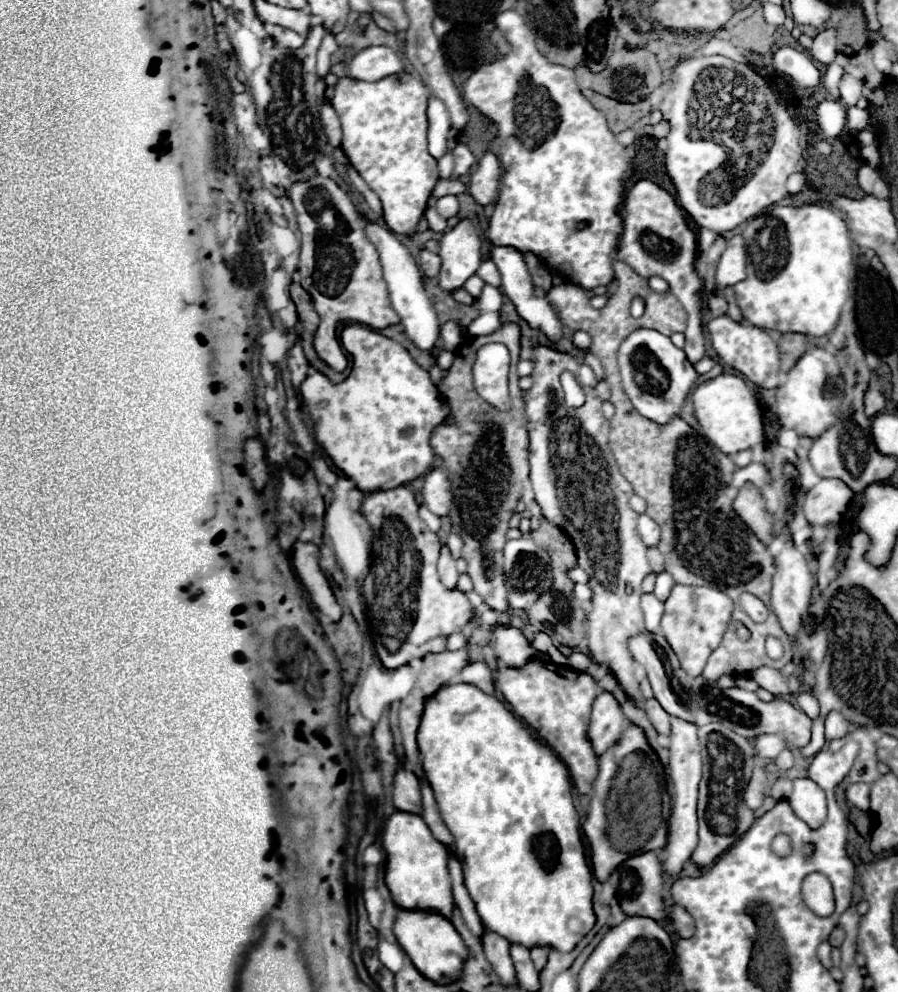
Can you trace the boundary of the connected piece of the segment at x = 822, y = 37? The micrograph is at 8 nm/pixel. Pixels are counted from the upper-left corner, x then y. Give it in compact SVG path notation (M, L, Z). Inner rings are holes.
M825 28L823 32L819 32L813 38L813 46L811 46L809 52L821 64L831 64L835 60L835 54L837 54L837 48L835 48L835 32L831 28Z

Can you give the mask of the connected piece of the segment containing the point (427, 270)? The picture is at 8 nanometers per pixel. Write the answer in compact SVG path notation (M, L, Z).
M421 250L421 252L419 252L417 262L419 262L419 268L423 270L423 274L425 274L425 276L433 278L433 276L437 276L437 274L439 274L441 258L439 258L437 254L433 254L433 252L429 252L429 250Z

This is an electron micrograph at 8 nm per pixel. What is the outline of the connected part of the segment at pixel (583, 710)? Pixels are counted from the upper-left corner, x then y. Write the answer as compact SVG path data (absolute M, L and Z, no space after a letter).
M531 660L519 670L501 668L495 676L495 684L501 688L515 716L525 720L539 734L539 738L551 746L555 754L567 764L579 794L589 794L597 776L597 756L587 738L591 706L599 694L595 680L589 674L577 674L575 680L569 680L549 670L549 664Z

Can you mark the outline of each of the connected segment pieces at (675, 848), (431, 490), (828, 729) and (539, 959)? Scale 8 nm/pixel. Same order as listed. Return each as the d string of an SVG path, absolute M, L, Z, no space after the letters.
M671 718L671 756L669 756L669 776L675 786L673 794L673 812L669 818L669 834L667 834L667 858L663 868L667 872L681 872L689 862L691 852L697 846L697 788L701 780L701 754L697 740L697 726L689 726L689 722L679 722L679 718Z
M433 468L425 476L425 484L423 484L421 494L423 494L423 504L433 514L437 514L437 516L449 514L453 494L451 494L451 480L443 468Z
M829 712L825 718L825 738L843 738L849 732L849 722L841 712Z
M533 946L529 952L531 952L531 960L535 964L535 970L541 970L545 964L547 964L547 946Z

